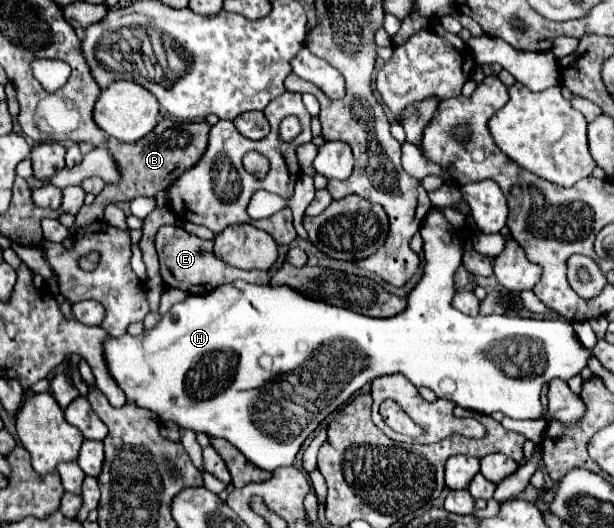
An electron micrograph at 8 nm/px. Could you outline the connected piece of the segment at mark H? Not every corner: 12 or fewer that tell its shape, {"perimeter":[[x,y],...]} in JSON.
{"perimeter":[[437,209],[395,317],[237,281],[109,335],[127,401],[265,471],[365,383],[543,419],[569,321],[451,307]]}

